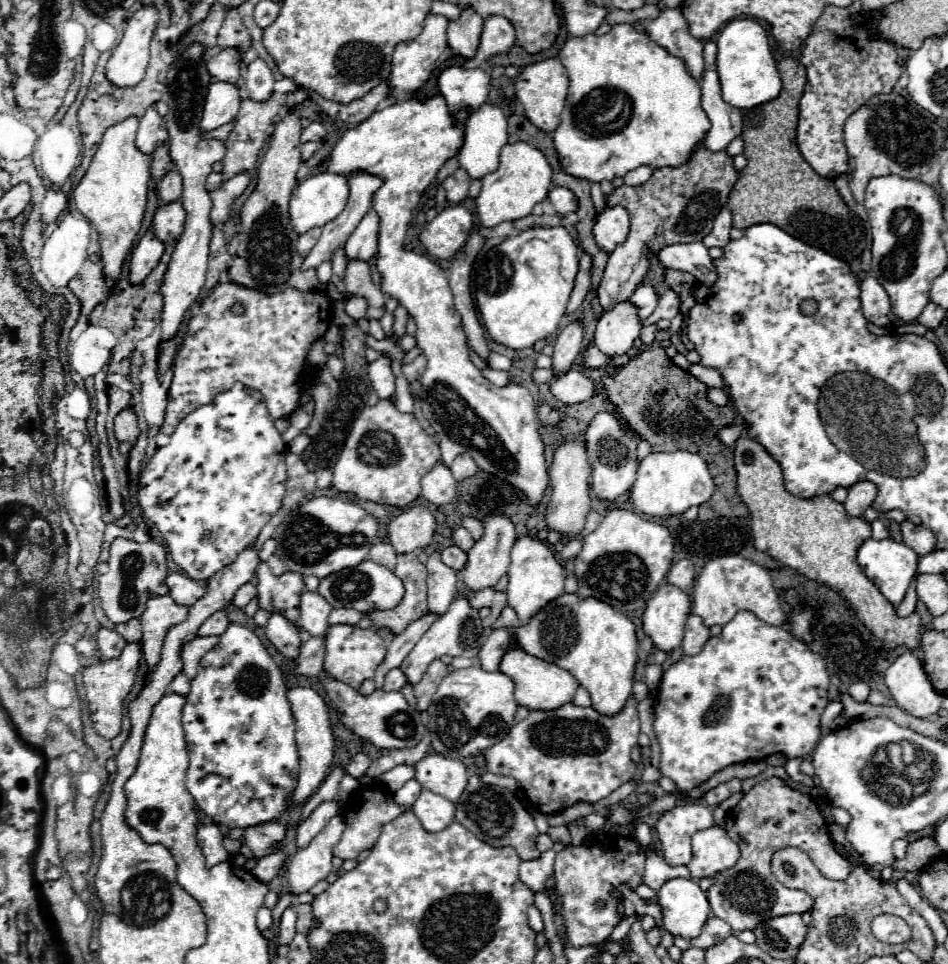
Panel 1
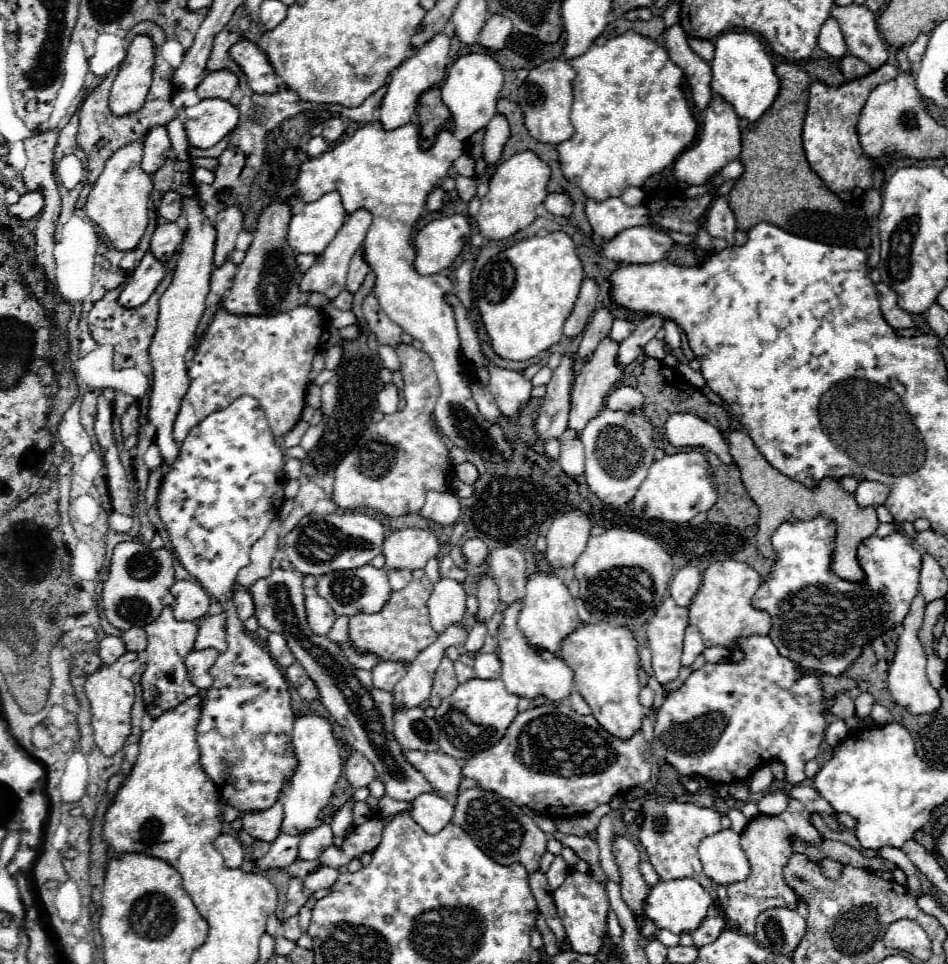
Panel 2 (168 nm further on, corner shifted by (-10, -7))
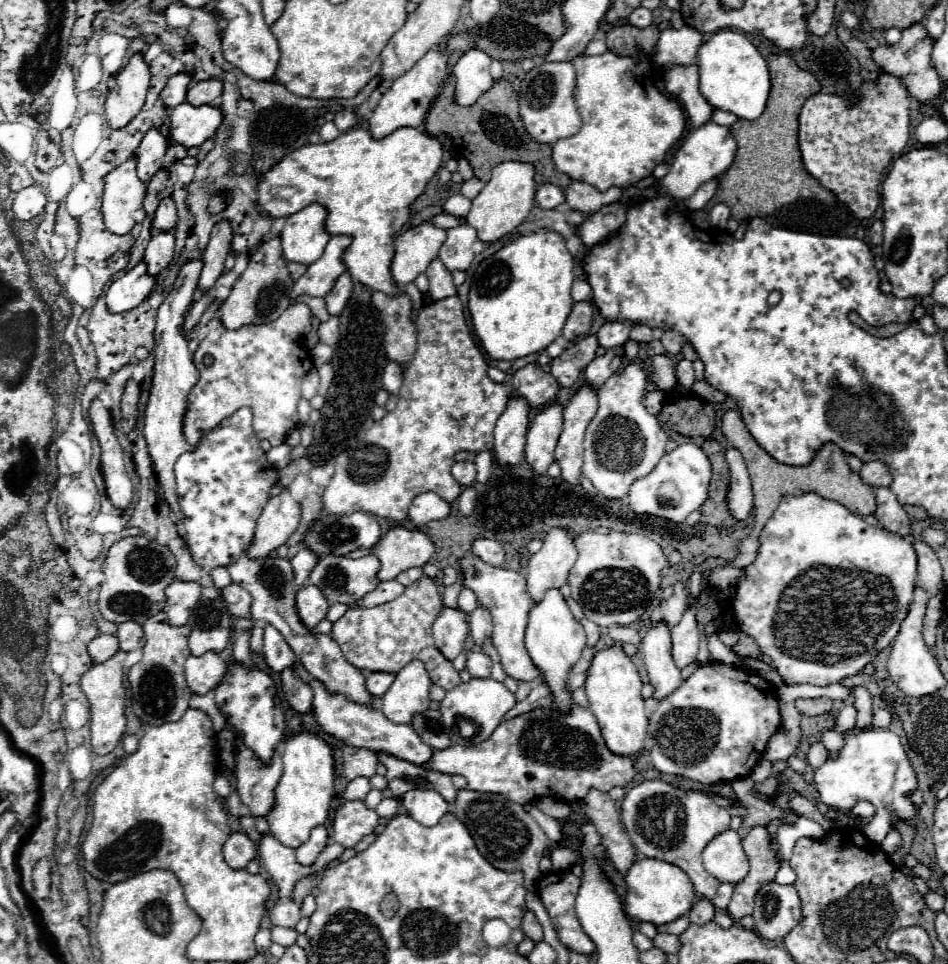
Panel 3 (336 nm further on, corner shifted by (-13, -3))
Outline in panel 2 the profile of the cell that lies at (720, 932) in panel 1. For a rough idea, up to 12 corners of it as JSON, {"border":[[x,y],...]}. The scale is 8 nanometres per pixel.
{"border":[[708,915],[692,931],[694,947],[712,943],[726,929],[722,917]]}

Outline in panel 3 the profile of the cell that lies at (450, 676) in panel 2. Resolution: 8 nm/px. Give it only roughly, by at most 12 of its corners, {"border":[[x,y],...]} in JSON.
{"border":[[423,575],[397,599],[349,609],[331,631],[363,671],[421,659],[435,685],[457,669],[435,647],[443,607]]}

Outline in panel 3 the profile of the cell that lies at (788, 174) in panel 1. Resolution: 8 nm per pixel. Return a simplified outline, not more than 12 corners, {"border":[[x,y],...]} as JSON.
{"border":[[771,55],[767,107],[731,125],[715,197],[737,221],[855,237],[861,221],[805,171],[813,73]]}

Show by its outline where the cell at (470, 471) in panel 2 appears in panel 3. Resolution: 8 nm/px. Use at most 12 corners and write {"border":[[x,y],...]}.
{"border":[[455,463],[453,477],[469,487],[475,481],[475,465]]}

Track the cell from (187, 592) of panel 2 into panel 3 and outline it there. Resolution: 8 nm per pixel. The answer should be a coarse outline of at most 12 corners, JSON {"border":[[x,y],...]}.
{"border":[[175,579],[167,589],[171,625],[185,625],[201,597],[201,585]]}

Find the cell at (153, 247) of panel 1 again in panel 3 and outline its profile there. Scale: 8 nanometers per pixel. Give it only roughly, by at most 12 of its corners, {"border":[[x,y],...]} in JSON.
{"border":[[141,261],[107,289],[107,309],[141,305],[155,287]]}

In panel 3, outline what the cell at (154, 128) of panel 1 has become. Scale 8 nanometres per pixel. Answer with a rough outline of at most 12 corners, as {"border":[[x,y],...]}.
{"border":[[151,129],[135,153],[139,179],[161,169],[169,139]]}

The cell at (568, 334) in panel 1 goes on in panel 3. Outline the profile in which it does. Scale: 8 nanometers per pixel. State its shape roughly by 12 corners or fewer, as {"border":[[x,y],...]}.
{"border":[[559,401],[539,409],[525,445],[527,463],[547,473],[561,431]]}

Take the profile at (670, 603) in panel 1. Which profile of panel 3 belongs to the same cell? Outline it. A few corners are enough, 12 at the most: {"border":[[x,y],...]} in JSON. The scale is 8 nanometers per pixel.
{"border":[[651,625],[639,649],[653,697],[681,685],[671,627]]}

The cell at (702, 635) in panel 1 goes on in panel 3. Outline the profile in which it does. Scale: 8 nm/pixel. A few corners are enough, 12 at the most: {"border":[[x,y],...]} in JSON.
{"border":[[689,607],[673,627],[673,659],[679,669],[699,649],[697,615]]}

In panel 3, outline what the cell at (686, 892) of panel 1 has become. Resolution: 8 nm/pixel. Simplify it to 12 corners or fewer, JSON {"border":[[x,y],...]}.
{"border":[[657,859],[629,869],[633,921],[673,923],[697,899],[679,867]]}

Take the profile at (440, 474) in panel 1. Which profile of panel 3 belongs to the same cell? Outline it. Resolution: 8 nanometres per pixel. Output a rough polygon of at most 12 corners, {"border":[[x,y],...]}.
{"border":[[433,491],[417,495],[409,519],[429,523],[447,519],[451,503]]}

